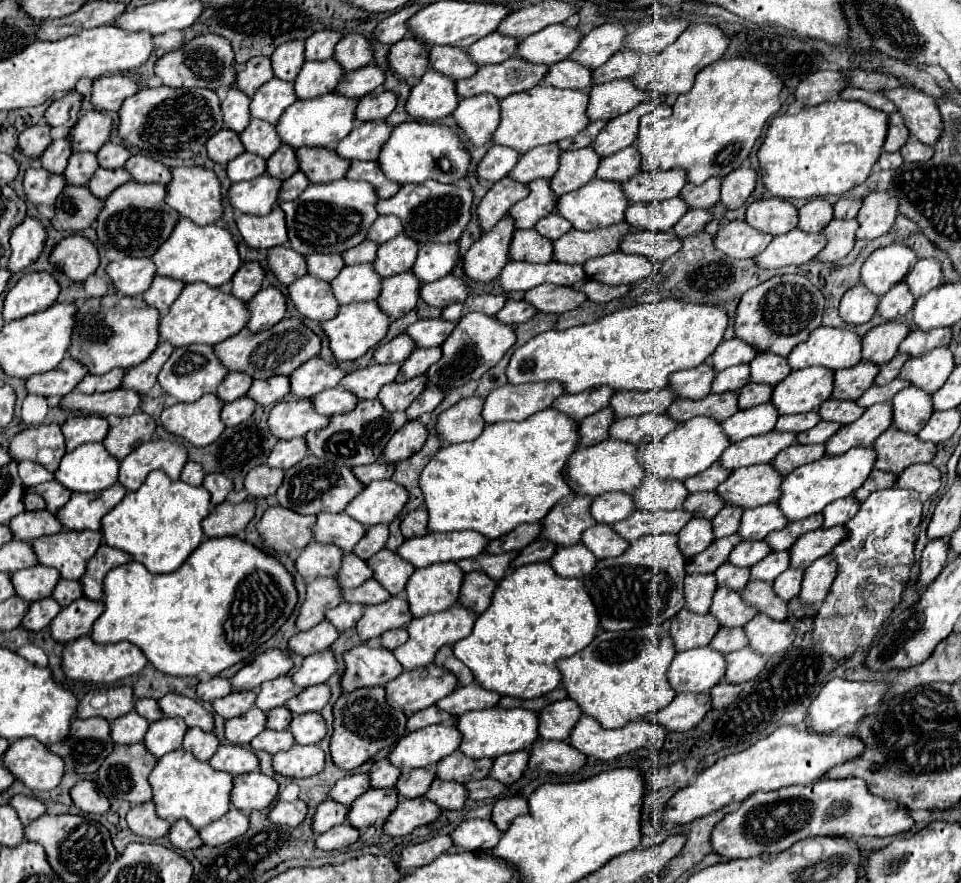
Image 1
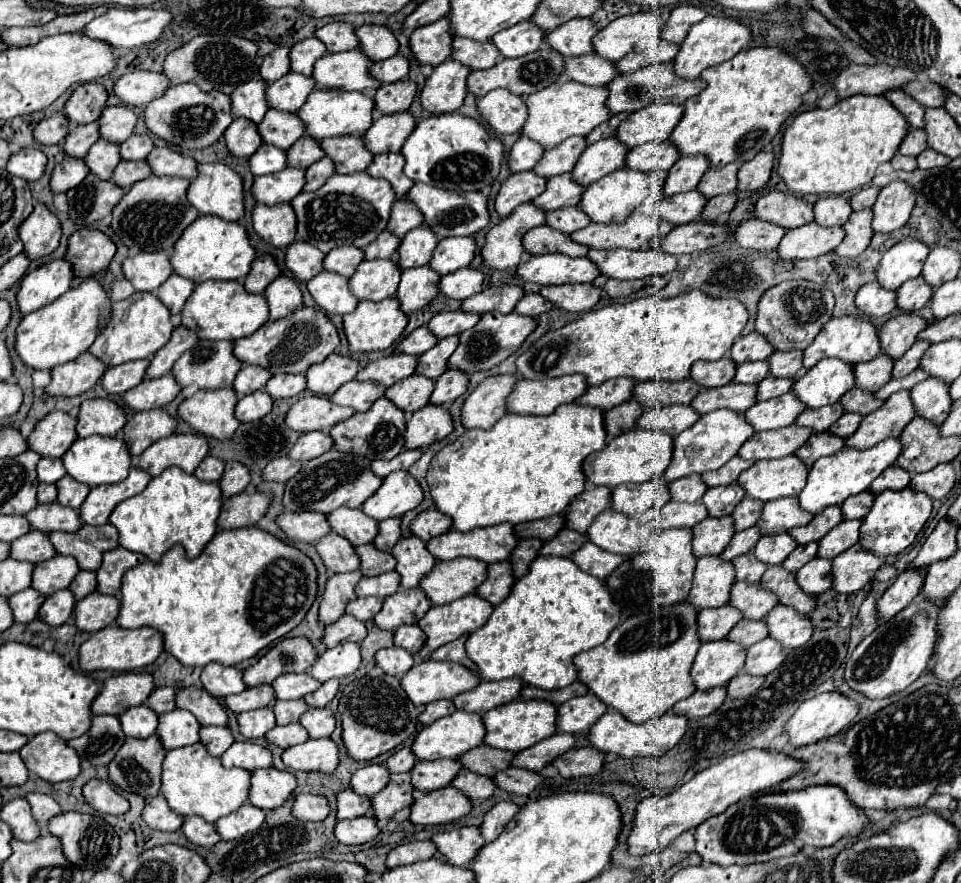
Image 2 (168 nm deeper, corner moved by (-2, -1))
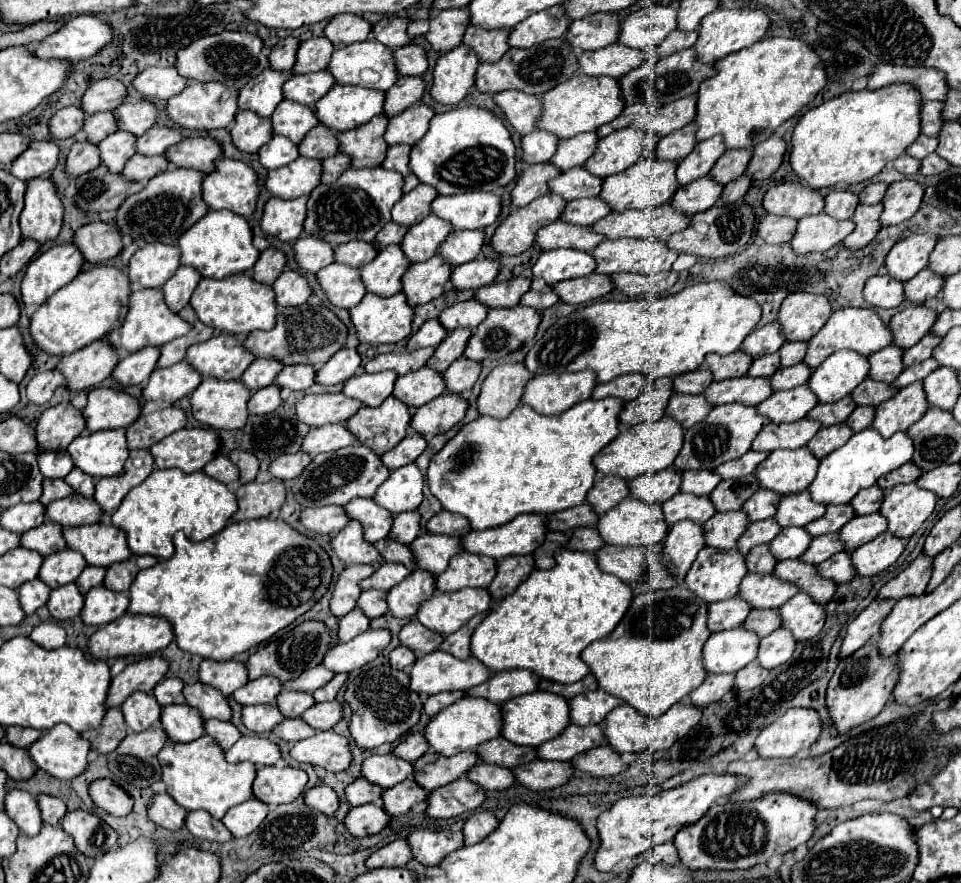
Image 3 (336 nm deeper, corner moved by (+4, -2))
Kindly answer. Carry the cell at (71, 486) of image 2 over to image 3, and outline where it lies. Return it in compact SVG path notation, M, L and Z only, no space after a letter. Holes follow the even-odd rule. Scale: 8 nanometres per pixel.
M74 468L64 480L74 488L76 494L82 494L82 496L94 494L94 478L88 476L86 472L80 472L80 468Z

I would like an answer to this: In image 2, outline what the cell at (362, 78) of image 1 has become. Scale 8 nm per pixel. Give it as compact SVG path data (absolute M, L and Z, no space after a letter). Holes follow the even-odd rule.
M394 55L394 57L384 59L384 61L376 61L370 67L370 75L374 79L378 79L382 85L400 81L400 79L404 79L408 75L408 61L404 57L400 57L400 55Z

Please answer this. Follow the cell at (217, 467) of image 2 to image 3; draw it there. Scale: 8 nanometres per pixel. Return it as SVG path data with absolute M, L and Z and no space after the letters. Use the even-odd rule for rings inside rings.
M218 454L210 464L204 466L204 472L212 478L216 478L218 482L224 482L224 484L234 484L240 480L240 474L238 474L238 468L230 462L228 456L224 454Z

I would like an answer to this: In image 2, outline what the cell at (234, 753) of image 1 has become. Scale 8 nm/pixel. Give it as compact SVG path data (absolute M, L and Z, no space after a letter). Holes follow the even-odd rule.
M236 741L222 757L222 765L226 769L230 767L242 767L246 771L254 771L260 767L270 767L272 765L272 753L256 743L250 741Z

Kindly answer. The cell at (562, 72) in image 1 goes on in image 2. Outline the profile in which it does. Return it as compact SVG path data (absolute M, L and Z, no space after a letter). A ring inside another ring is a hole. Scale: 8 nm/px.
M594 53L568 59L564 73L568 79L590 85L590 87L604 87L608 81L612 81L616 77L614 63L602 59Z

